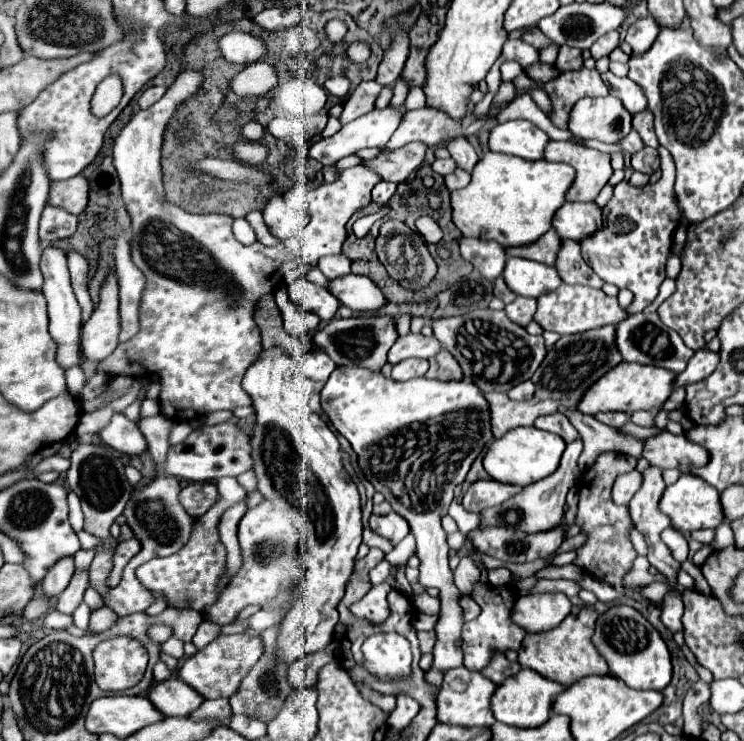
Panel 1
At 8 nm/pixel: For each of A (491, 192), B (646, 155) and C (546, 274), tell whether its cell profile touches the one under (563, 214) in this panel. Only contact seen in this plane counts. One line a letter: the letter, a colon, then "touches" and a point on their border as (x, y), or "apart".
A: touches (554, 213)
B: apart
C: apart

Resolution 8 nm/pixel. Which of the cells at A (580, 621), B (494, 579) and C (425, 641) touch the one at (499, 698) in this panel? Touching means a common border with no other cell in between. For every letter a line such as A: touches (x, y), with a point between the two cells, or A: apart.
A: touches (544, 676)
B: apart
C: apart

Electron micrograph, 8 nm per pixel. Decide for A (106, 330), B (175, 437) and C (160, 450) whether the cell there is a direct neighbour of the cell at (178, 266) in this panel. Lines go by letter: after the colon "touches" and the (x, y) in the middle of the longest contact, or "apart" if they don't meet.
A: touches (107, 355)
B: touches (180, 421)
C: touches (166, 415)

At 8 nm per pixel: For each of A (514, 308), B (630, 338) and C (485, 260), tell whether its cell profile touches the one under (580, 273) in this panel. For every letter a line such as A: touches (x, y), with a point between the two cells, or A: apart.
A: apart
B: apart
C: apart

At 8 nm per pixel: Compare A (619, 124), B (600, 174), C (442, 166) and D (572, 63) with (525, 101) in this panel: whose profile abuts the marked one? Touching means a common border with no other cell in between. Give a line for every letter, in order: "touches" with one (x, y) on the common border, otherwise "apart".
A: touches (571, 133)
B: touches (561, 140)
C: apart
D: apart

